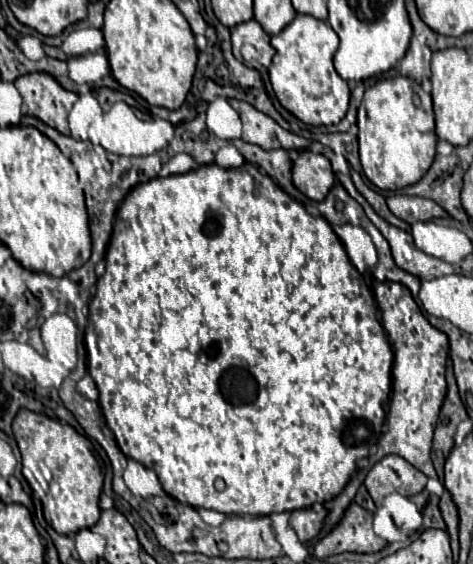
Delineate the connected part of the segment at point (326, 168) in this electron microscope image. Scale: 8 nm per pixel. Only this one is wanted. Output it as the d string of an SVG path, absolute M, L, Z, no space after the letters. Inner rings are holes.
M303 151L293 161L293 183L313 201L323 201L335 185L335 173L327 157Z

